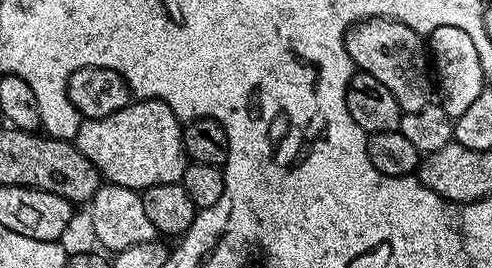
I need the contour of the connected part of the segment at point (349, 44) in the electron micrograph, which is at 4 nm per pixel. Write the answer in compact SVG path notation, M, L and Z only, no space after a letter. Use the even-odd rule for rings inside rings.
M368 18L365 22L357 22L345 31L345 47L360 73L375 76L375 80L391 88L399 100L402 114L419 112L434 101L435 78L431 73L426 39L407 24L390 18Z

